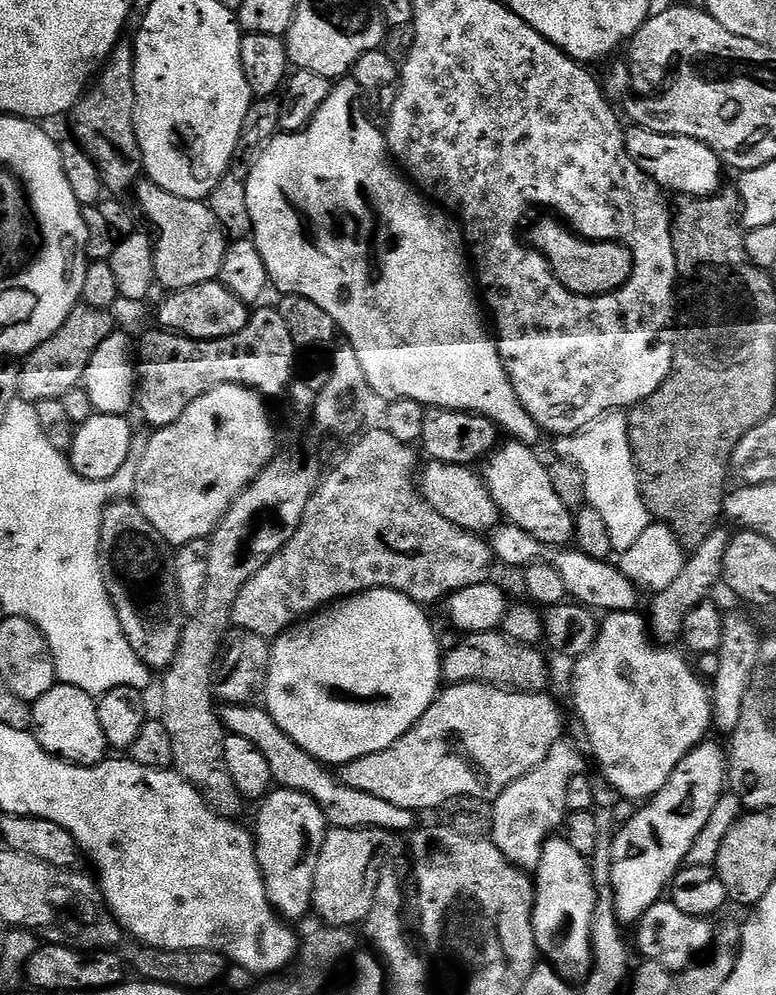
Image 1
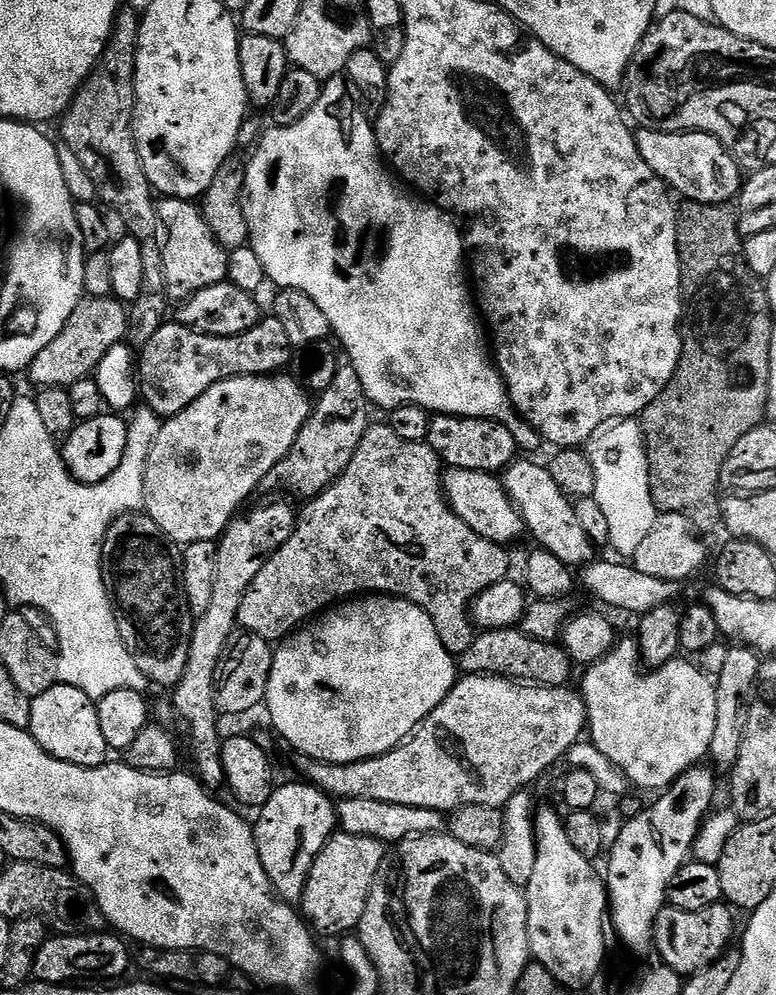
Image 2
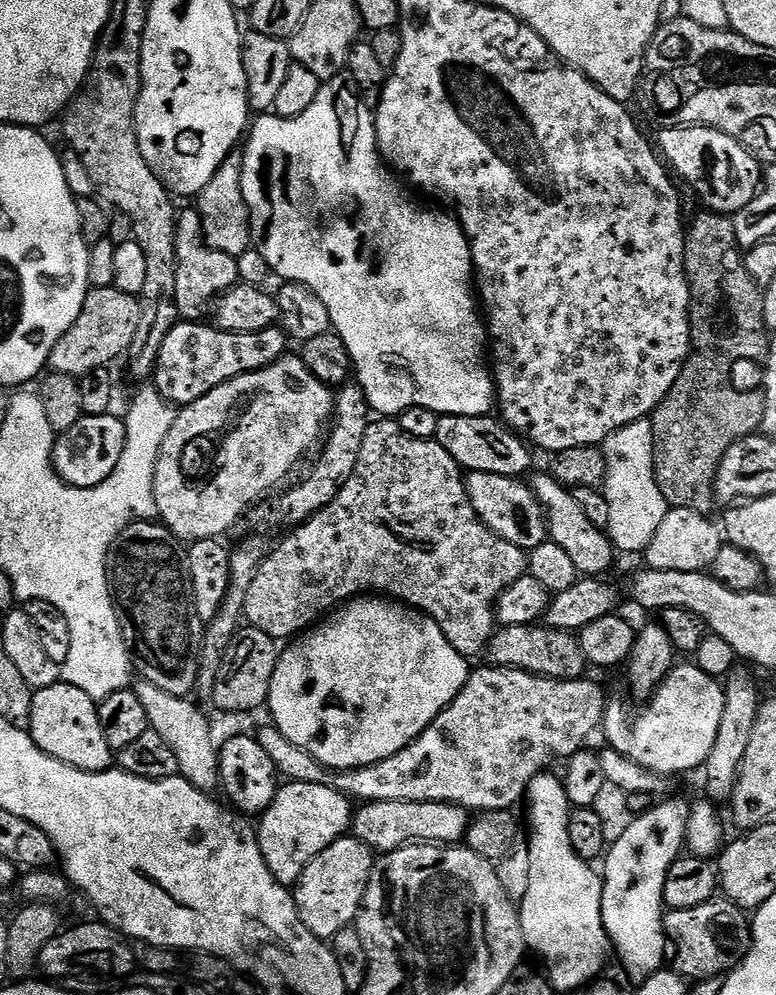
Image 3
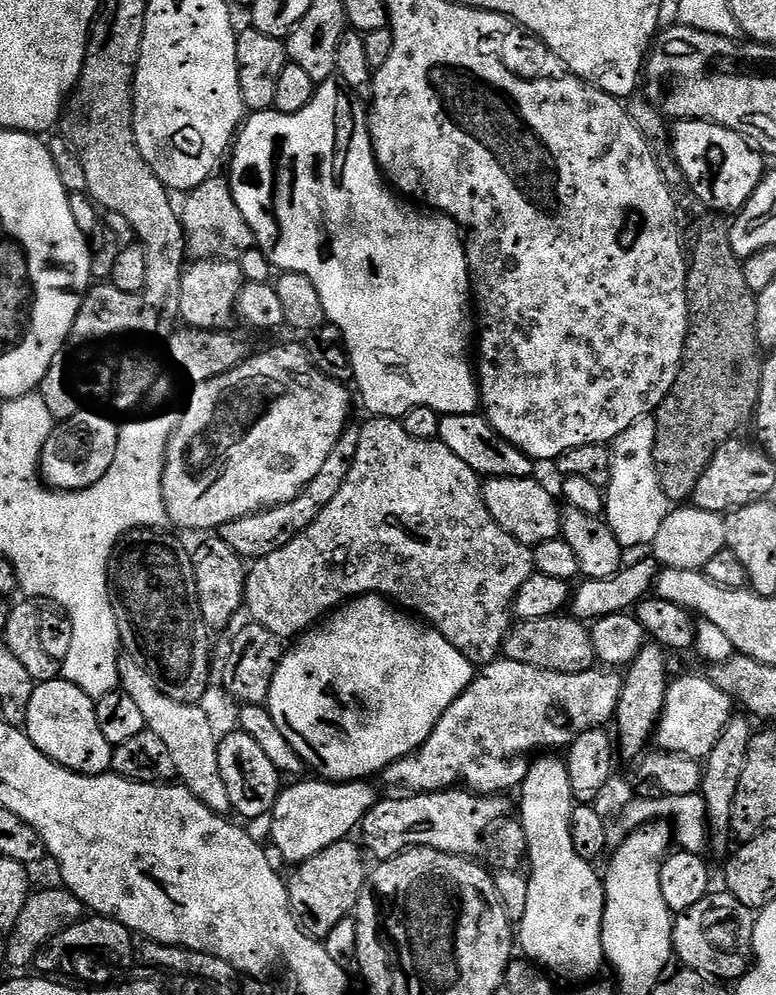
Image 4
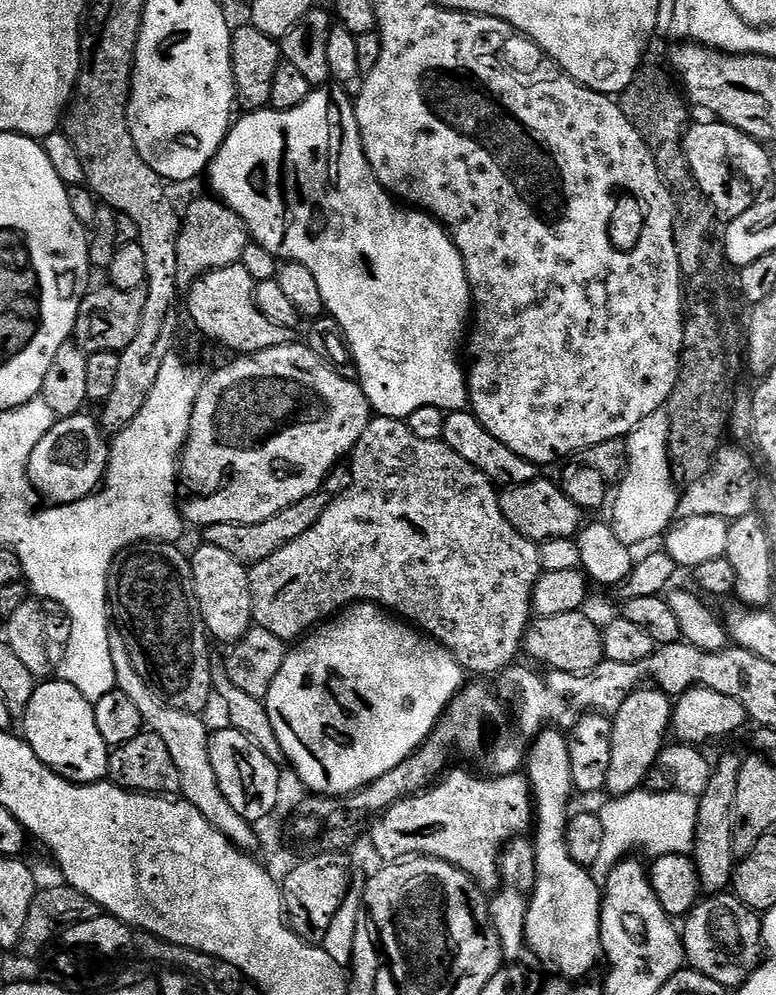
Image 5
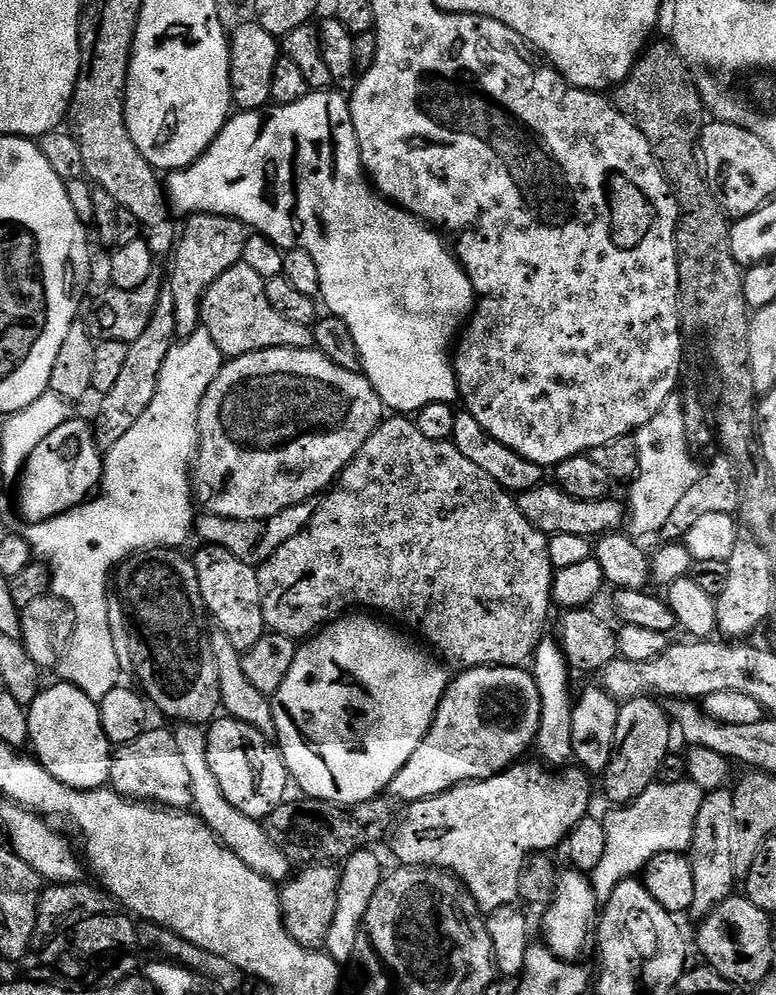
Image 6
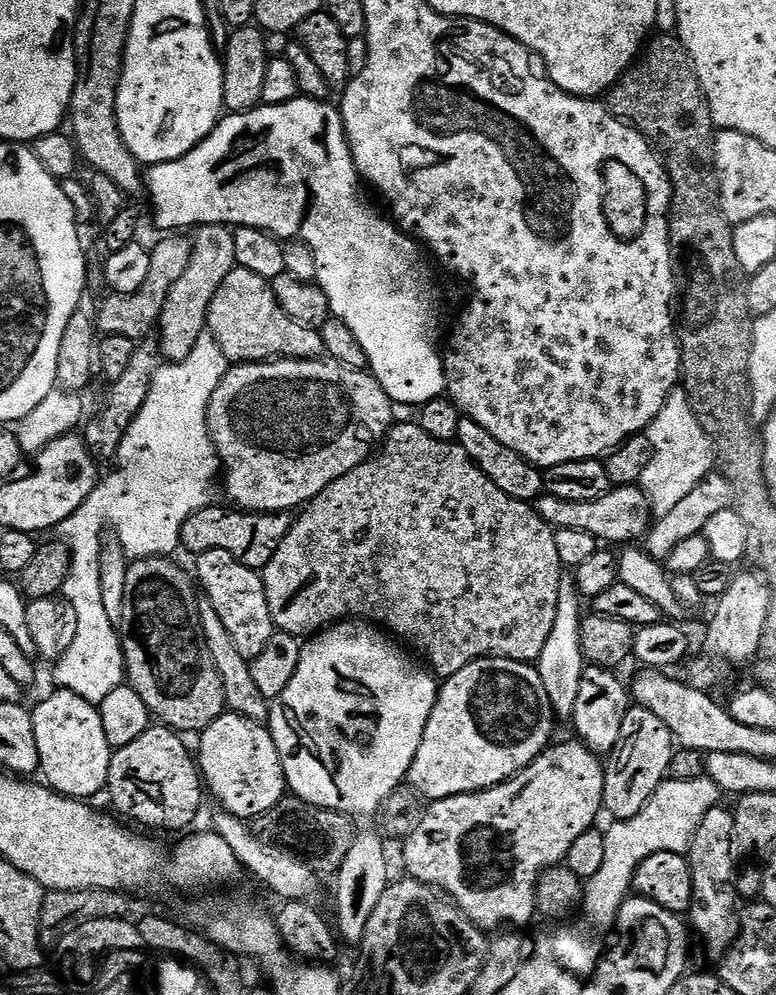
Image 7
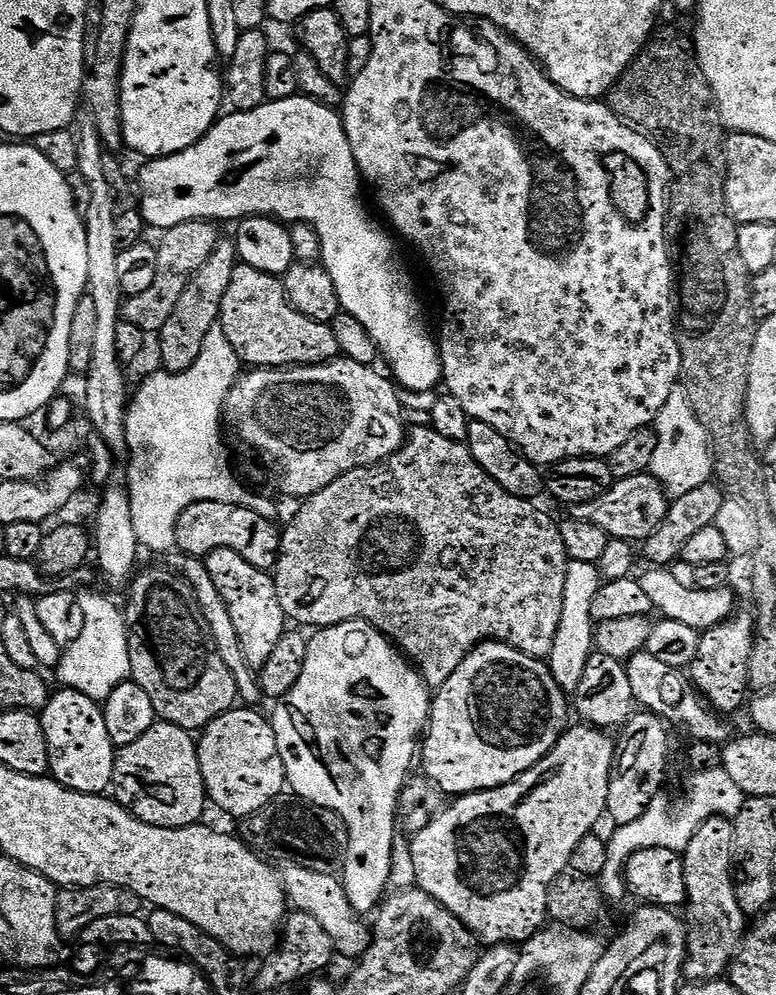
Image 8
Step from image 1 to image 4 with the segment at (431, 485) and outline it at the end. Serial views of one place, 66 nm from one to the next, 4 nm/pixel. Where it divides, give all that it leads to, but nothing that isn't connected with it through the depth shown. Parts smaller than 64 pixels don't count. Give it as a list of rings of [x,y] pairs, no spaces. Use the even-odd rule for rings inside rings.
[[[522,478],[489,479],[484,484],[484,501],[498,526],[506,530],[518,542],[535,546],[542,542],[561,539],[562,536],[562,508],[552,497],[552,492],[544,484],[539,484],[536,478],[523,480]]]

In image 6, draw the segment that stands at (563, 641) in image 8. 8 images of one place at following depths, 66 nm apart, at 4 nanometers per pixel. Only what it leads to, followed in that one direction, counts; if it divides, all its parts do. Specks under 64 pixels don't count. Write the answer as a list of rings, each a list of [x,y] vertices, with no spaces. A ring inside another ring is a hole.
[[[546,636],[536,647],[532,659],[532,673],[535,685],[538,686],[542,714],[540,715],[539,732],[534,745],[535,752],[547,767],[562,768],[569,765],[573,754],[573,697],[570,698],[570,675],[572,670],[568,666],[563,649],[559,641]]]

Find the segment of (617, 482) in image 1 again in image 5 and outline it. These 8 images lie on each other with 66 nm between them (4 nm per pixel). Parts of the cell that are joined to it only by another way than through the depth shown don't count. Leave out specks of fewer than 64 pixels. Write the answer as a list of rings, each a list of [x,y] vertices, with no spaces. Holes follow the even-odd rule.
[[[661,410],[650,414],[650,418],[646,418],[642,423],[637,426],[637,428],[632,431],[626,438],[626,443],[628,445],[628,470],[624,473],[622,479],[619,481],[618,487],[620,489],[615,489],[614,499],[611,501],[610,509],[612,508],[612,517],[610,517],[610,523],[614,534],[618,534],[618,538],[622,538],[622,542],[629,546],[637,546],[636,544],[644,544],[647,540],[652,540],[655,536],[663,537],[665,533],[673,527],[674,521],[676,520],[676,507],[680,501],[680,492],[678,491],[677,481],[672,475],[672,459],[668,456],[668,414],[667,411]]]

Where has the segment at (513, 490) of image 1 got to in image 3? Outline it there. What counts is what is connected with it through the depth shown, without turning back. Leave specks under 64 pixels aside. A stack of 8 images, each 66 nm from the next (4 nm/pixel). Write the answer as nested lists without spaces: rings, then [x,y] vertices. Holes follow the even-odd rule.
[[[551,474],[535,476],[531,477],[533,480],[530,480],[530,487],[532,493],[536,495],[536,501],[544,510],[544,519],[548,521],[548,539],[554,541],[562,550],[566,550],[574,566],[578,566],[581,577],[603,577],[604,571],[612,564],[612,556],[614,557],[614,549],[607,531],[592,525],[582,514],[582,508],[578,506],[575,495],[564,485],[559,484]]]

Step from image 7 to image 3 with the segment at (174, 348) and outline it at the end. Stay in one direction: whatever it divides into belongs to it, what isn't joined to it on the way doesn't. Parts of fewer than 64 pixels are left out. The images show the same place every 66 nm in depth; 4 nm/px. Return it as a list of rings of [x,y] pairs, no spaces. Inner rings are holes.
[[[243,151],[231,152],[222,162],[222,166],[214,170],[214,178],[206,182],[206,186],[194,200],[196,204],[194,208],[198,213],[198,228],[202,233],[203,243],[222,254],[230,254],[235,257],[249,251],[253,247],[252,240],[254,241],[252,225],[248,219],[248,207],[242,194],[240,163],[243,161]]]

